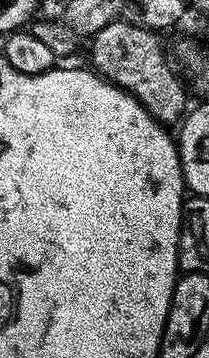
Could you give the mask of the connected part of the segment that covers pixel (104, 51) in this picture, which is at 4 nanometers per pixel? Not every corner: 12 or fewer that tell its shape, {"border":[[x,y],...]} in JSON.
{"border":[[126,18],[90,37],[89,64],[178,125],[189,88],[163,39]]}

